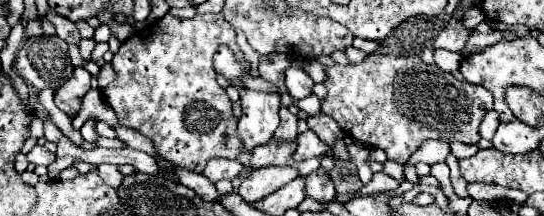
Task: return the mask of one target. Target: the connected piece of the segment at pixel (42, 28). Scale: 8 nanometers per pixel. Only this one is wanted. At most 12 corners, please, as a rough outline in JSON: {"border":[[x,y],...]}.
{"border":[[35,19],[25,27],[27,37],[55,35],[49,21]]}

